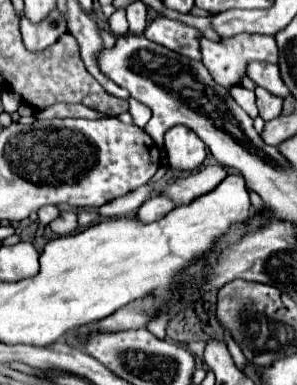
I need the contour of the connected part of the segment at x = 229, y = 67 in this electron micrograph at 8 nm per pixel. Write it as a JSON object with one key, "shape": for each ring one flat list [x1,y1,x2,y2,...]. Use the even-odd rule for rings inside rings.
{"shape":[[243,33,239,37,231,37,231,39,223,39,221,43,213,43,209,39,201,39,201,53,203,53,203,65,207,67,207,71,211,73,211,77,215,79,215,83,223,85,225,89,239,85,241,77,245,75,245,65,247,61,269,61,269,63,277,63,277,43,273,37,263,37,263,35,255,35,255,33]]}

